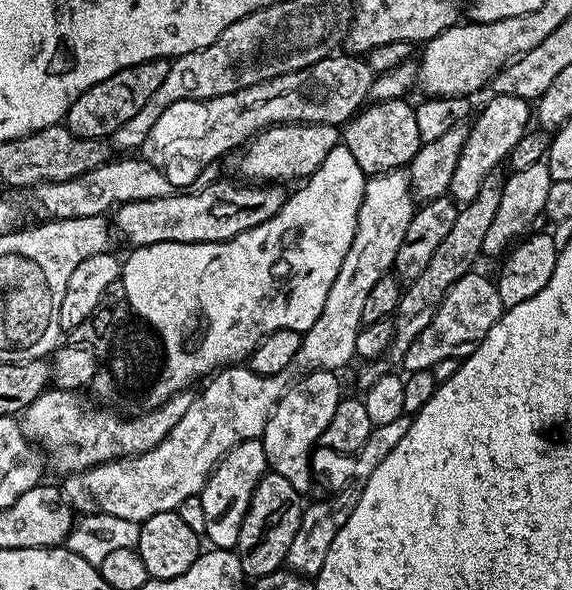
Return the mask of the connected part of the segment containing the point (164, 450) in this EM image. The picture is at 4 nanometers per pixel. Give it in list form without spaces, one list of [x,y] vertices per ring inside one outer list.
[[[230,366],[222,368],[208,381],[209,385],[200,393],[199,391],[194,395],[191,407],[187,409],[187,414],[183,414],[183,418],[179,418],[179,422],[175,422],[175,430],[171,430],[171,434],[167,434],[163,438],[163,442],[159,442],[154,448],[146,452],[140,452],[138,456],[131,456],[124,460],[112,460],[106,464],[100,464],[94,468],[88,468],[82,472],[75,472],[64,477],[65,484],[60,485],[61,495],[66,504],[73,509],[77,514],[92,514],[95,512],[102,512],[103,514],[111,514],[115,518],[127,518],[131,522],[140,524],[142,520],[150,520],[155,514],[160,512],[175,512],[177,507],[184,499],[191,498],[192,496],[200,496],[201,491],[205,488],[205,484],[209,480],[210,474],[213,469],[217,467],[217,463],[221,461],[229,451],[235,447],[239,442],[244,440],[256,440],[261,435],[261,431],[267,426],[269,415],[273,413],[273,408],[278,402],[281,401],[281,396],[285,393],[285,389],[291,383],[291,377],[288,371],[280,372],[274,376],[264,376],[263,374],[255,374],[247,366]]]

